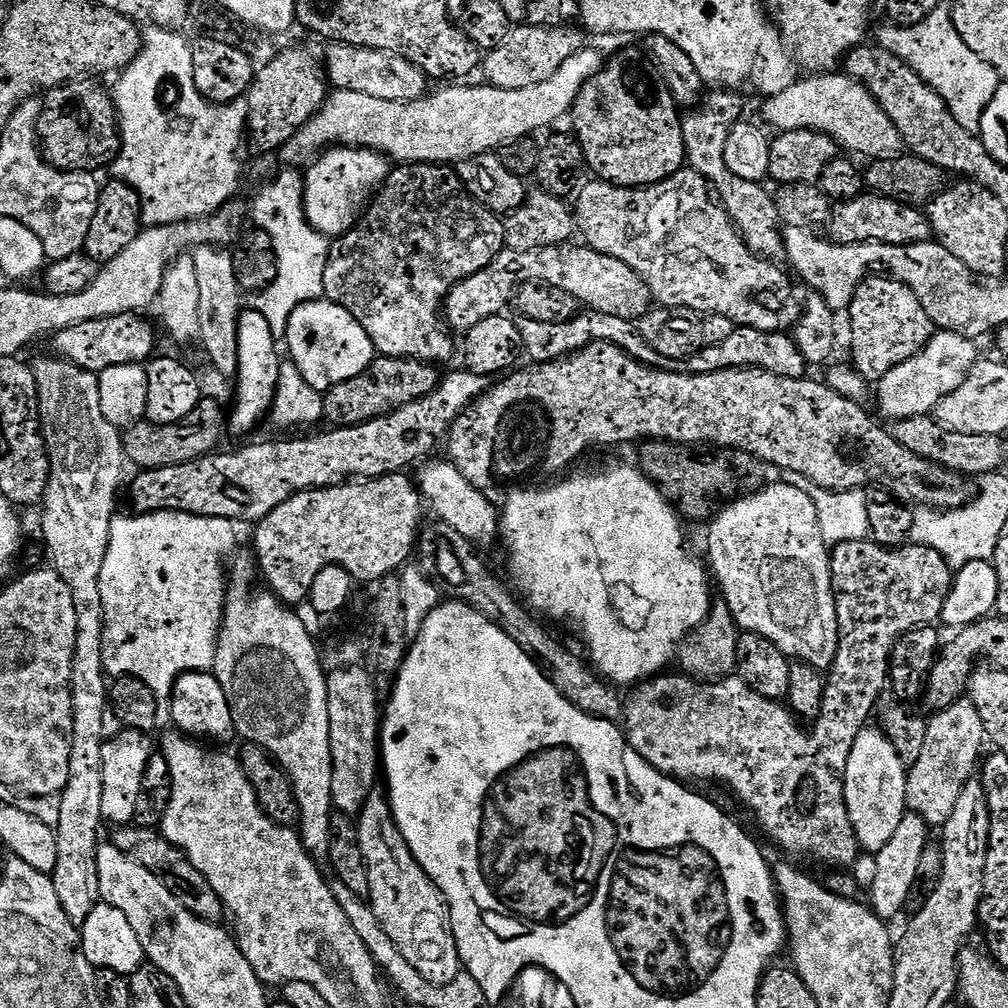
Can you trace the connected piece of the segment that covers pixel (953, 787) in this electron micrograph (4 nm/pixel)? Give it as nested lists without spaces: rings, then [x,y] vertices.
[[[961,698],[950,707],[943,708],[931,719],[927,721],[928,728],[922,754],[907,769],[906,794],[908,808],[913,813],[922,817],[929,826],[943,826],[950,818],[951,811],[958,802],[958,796],[968,780],[973,779],[981,763],[980,747],[986,744],[986,737],[982,718],[978,718],[978,710],[974,710],[967,698]]]

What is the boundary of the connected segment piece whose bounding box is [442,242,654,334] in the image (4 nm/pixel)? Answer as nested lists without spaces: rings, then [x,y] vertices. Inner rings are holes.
[[[569,242],[525,252],[513,248],[497,252],[483,270],[458,281],[450,289],[443,299],[443,319],[453,333],[468,332],[478,326],[482,318],[501,315],[509,307],[515,289],[532,281],[566,290],[585,309],[633,322],[645,316],[654,304],[650,290],[640,275],[630,270],[626,262],[618,262],[618,258],[610,258],[610,254],[602,254],[583,243]]]

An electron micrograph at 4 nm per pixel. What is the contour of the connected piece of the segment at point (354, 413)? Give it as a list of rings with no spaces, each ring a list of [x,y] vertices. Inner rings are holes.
[[[377,355],[372,364],[362,370],[362,374],[324,393],[324,420],[332,426],[349,428],[355,424],[365,424],[374,418],[382,418],[433,392],[442,379],[441,373],[436,373],[436,370],[438,368],[435,363]]]

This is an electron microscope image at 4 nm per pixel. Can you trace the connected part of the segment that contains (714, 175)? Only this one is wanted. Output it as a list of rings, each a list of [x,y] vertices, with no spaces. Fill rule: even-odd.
[[[716,90],[713,93],[713,96],[703,97],[698,110],[683,115],[682,134],[687,167],[708,181],[719,203],[751,252],[765,258],[783,257],[785,253],[781,234],[782,225],[776,213],[775,199],[764,189],[763,183],[746,182],[746,178],[738,178],[738,174],[730,174],[730,170],[724,165],[726,138],[730,138],[730,130],[742,120],[740,96],[732,90]]]

